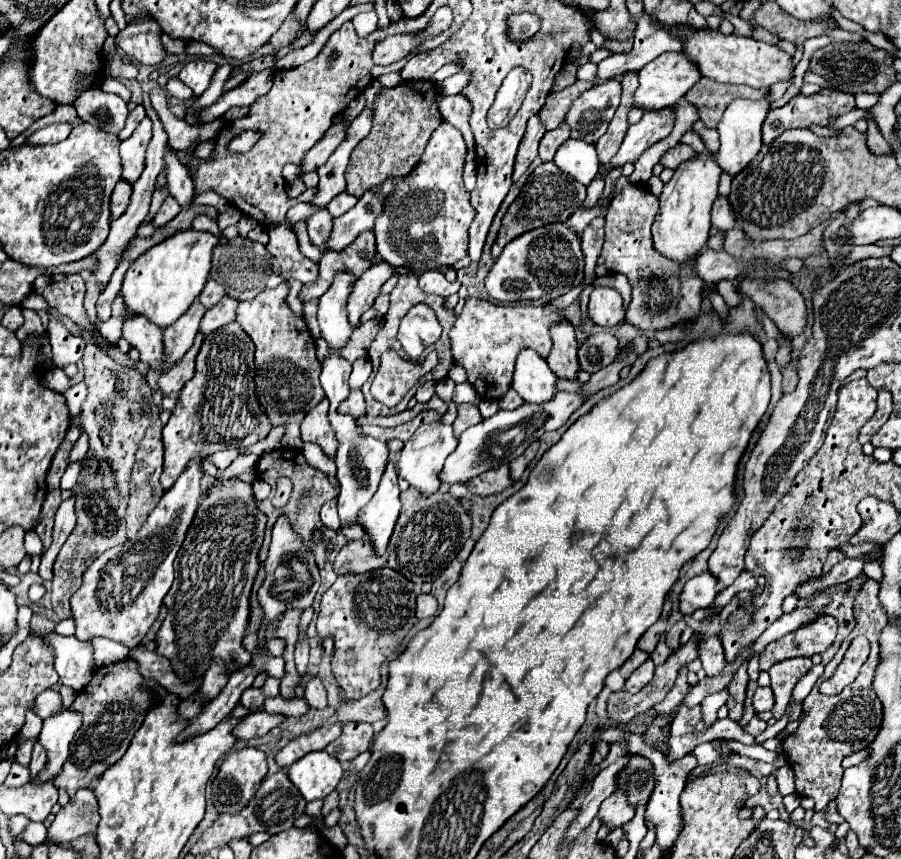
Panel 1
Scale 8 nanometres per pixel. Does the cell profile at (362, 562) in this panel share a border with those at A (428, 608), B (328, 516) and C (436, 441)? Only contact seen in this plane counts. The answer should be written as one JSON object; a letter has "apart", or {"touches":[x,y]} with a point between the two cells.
{"A":"apart","B":"apart","C":"apart"}

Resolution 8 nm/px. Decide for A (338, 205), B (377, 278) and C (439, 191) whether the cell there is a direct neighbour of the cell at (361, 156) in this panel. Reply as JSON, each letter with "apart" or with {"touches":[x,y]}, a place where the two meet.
{"A":{"touches":[351,194]},"B":"apart","C":{"touches":[423,153]}}

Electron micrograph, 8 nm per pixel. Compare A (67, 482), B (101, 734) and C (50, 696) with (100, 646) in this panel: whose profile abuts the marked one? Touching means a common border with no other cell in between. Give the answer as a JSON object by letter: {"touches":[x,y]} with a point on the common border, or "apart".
{"A":"apart","B":{"touches":[112,663]},"C":"apart"}

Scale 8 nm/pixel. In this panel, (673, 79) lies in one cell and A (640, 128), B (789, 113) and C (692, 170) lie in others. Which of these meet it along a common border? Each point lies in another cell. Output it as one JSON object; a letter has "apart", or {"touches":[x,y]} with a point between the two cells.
{"A":{"touches":[657,109]},"B":"apart","C":"apart"}

